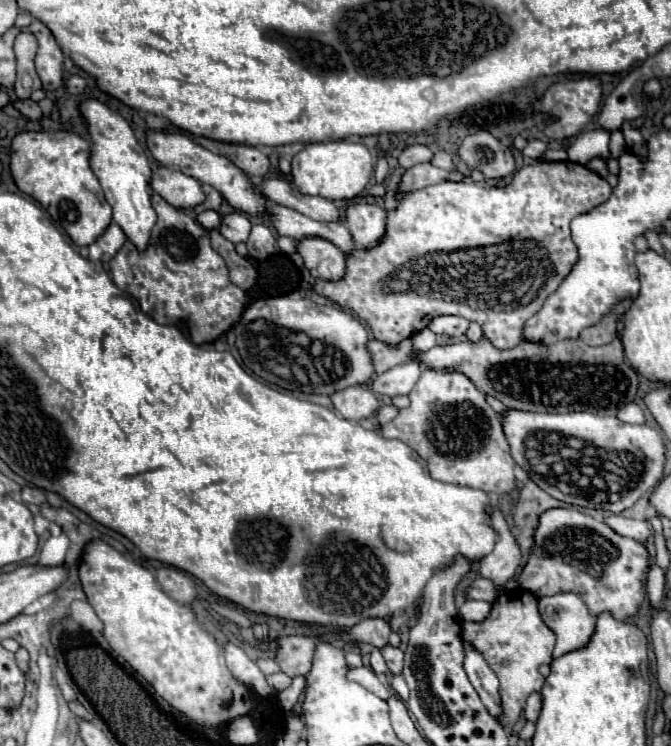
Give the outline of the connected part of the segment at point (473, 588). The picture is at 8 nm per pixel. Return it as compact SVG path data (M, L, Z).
M477 577L469 587L467 587L467 599L483 599L483 601L493 601L497 597L495 589L493 589L493 583L483 579L483 577Z

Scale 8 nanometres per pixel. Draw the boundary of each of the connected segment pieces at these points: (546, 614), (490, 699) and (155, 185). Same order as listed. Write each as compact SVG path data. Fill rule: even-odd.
M557 593L539 599L541 619L557 635L553 657L583 647L593 635L595 617L575 593Z
M463 643L463 647L465 647L465 673L475 691L479 693L487 711L497 717L501 713L497 675L493 675L491 667L485 663L485 657L471 643Z
M169 167L155 169L149 179L149 187L159 193L169 205L179 209L195 207L205 199L197 179Z

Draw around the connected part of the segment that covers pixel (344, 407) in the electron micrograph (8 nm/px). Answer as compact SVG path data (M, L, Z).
M345 387L345 391L335 391L329 397L333 401L335 411L349 421L373 417L379 409L379 401L373 395L373 391L363 387Z

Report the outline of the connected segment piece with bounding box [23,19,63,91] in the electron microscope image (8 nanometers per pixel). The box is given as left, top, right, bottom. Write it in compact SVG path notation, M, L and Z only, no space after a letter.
M37 19L29 25L29 29L23 29L23 31L33 33L39 41L39 49L37 49L37 55L35 55L35 69L37 69L37 75L43 83L43 89L45 91L55 91L63 81L63 75L61 75L61 71L63 71L63 53L57 45L55 37Z

